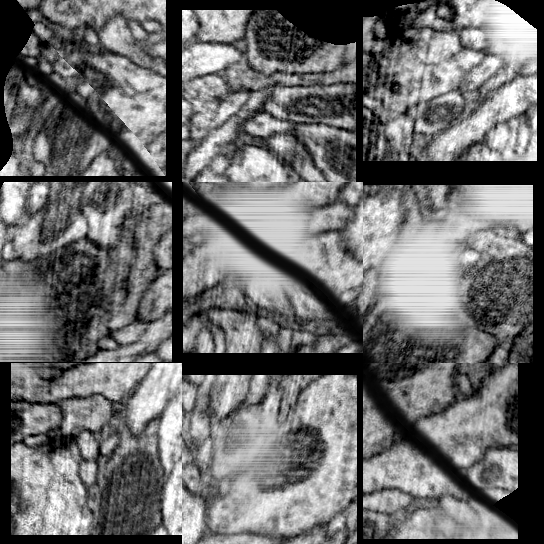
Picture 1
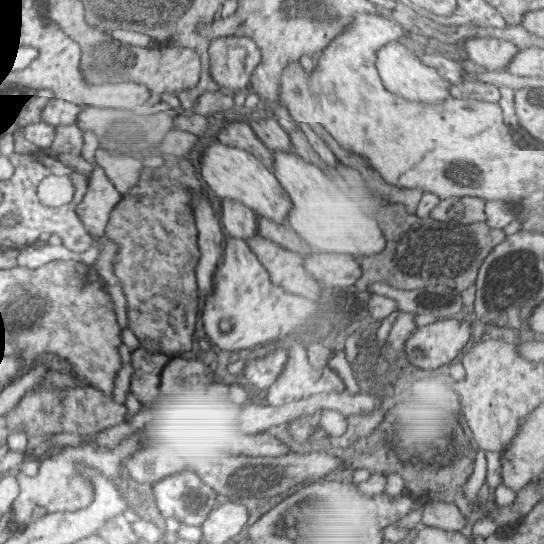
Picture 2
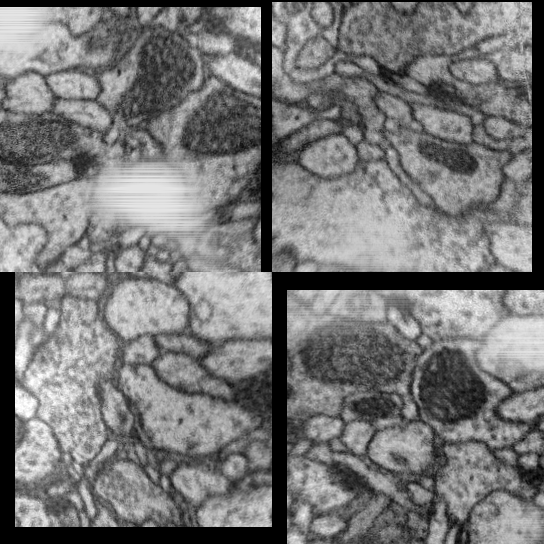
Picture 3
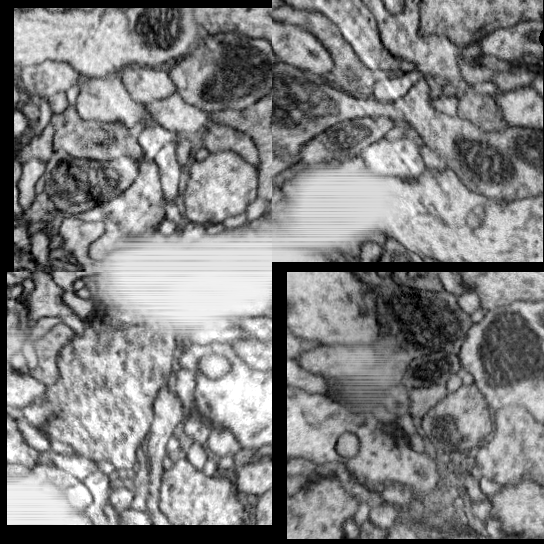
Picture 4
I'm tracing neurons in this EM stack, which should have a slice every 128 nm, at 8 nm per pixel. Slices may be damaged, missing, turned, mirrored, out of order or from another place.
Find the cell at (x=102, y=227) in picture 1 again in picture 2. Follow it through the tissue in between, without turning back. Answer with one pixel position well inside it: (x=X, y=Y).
(x=260, y=445)

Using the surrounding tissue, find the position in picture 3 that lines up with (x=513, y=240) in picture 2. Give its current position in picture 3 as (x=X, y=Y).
(x=425, y=343)

